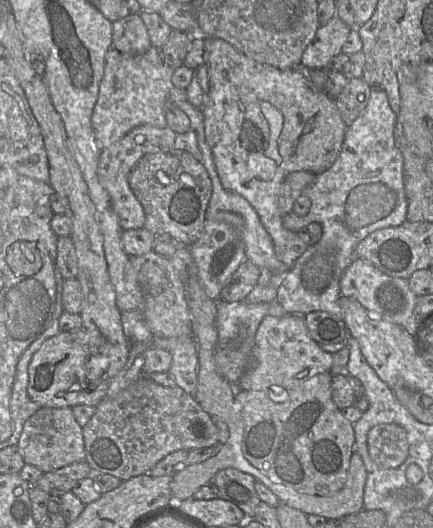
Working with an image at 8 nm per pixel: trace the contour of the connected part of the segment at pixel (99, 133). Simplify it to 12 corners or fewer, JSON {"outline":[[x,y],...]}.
{"outline":[[111,47],[91,121],[101,151],[141,125],[189,117],[210,178],[203,111],[174,86],[161,48]]}

